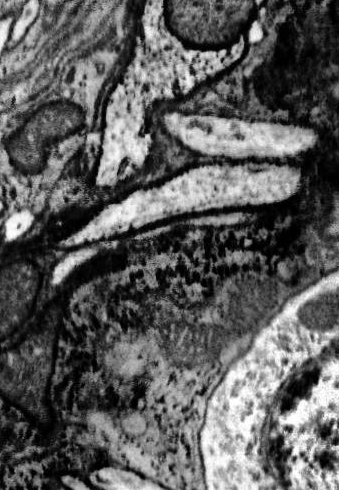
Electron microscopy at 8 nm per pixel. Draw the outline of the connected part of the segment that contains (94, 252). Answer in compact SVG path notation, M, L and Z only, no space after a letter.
M79 247L79 249L73 249L69 253L65 253L53 267L51 271L51 279L49 279L49 285L53 289L61 289L65 285L65 281L69 281L69 277L73 277L73 273L77 273L77 269L85 267L87 263L91 263L93 259L97 259L101 255L99 249L95 247Z

